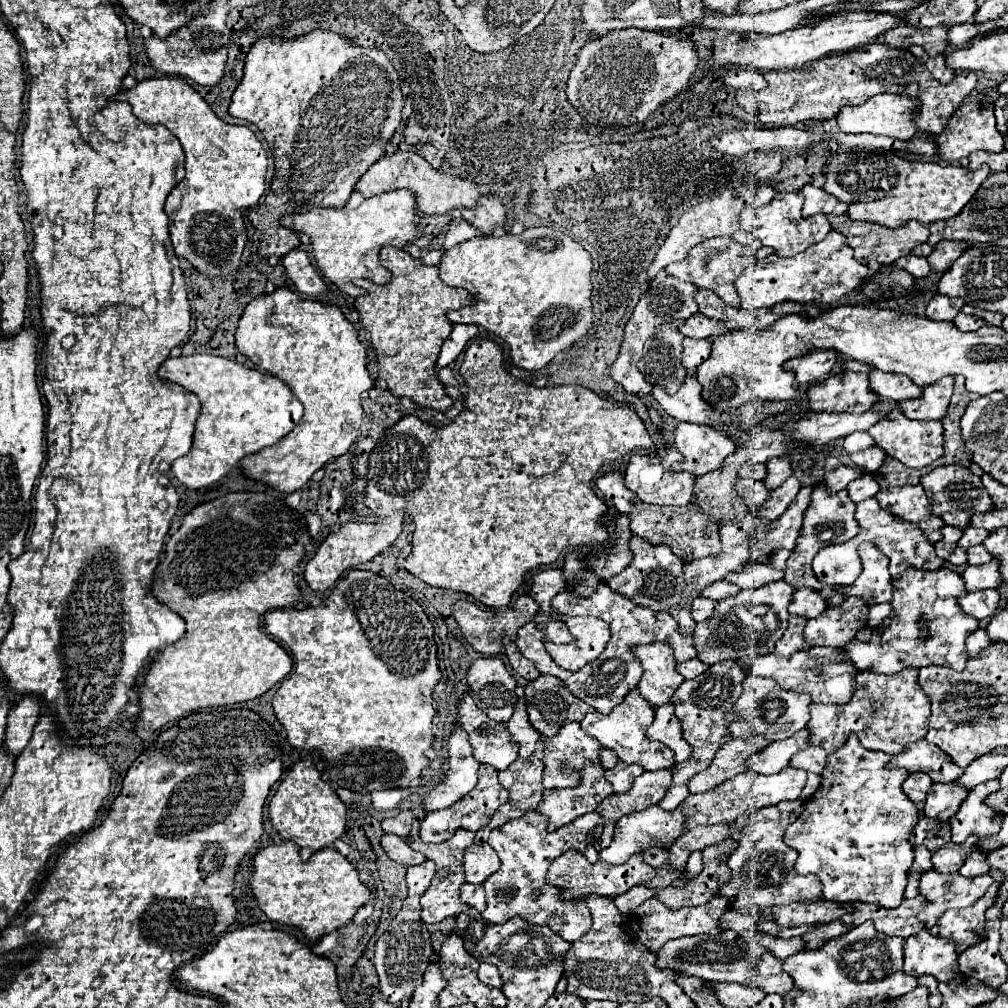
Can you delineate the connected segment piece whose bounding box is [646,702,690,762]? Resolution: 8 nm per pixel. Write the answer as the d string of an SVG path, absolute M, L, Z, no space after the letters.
M672 702L656 708L656 718L646 730L646 738L666 744L674 752L676 762L682 762L690 756L690 746L682 736L680 720L675 716L675 706Z

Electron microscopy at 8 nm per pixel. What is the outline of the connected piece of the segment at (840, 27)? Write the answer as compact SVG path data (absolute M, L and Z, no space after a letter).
M846 12L836 14L834 18L826 18L814 26L798 26L780 34L756 34L756 32L728 32L718 30L714 40L714 68L720 66L744 66L744 68L760 68L760 70L796 70L804 68L808 62L818 60L826 54L850 52L866 42L872 42L886 30L896 26L906 26L908 22L898 14L886 12Z

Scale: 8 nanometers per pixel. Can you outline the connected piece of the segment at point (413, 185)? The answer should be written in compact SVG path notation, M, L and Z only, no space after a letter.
M394 152L392 156L382 156L378 162L374 162L366 174L356 182L356 192L360 192L364 198L384 194L390 190L406 188L416 196L416 206L422 214L446 214L454 208L470 208L478 200L480 192L474 182L468 182L464 178L448 176L438 170L434 170L420 154L416 152Z

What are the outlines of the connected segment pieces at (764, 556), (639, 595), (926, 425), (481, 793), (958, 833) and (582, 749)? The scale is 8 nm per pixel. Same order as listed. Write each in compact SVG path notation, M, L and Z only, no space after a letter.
M812 486L801 488L794 502L786 508L786 512L776 520L774 528L760 540L756 546L752 544L752 558L756 562L766 562L776 570L786 570L786 560L796 546L796 538L802 528L804 512L811 502Z
M632 536L630 540L630 550L632 550L632 562L616 576L612 576L608 580L608 586L630 598L634 604L638 606L648 606L652 610L668 610L670 606L678 604L678 598L682 596L682 582L684 582L684 574L682 574L682 566L684 562L670 550L670 546L666 544L650 544L646 540L642 540L640 536Z
M892 406L890 418L886 422L878 422L878 426L872 426L868 434L874 438L876 446L882 448L888 456L894 456L908 468L924 468L930 466L934 460L938 460L944 452L944 436L942 436L942 422L920 422L906 418L898 406Z
M480 764L480 776L478 776L478 784L476 788L466 794L462 800L458 800L454 806L450 806L450 810L440 810L434 814L426 814L426 818L420 824L420 838L424 842L444 842L448 838L452 838L452 834L458 828L468 828L472 832L480 830L482 826L488 824L488 820L492 818L492 814L508 800L508 790L498 782L498 770L488 766L488 764Z
M998 780L978 784L970 790L966 802L962 802L956 816L950 820L952 826L952 842L962 844L968 836L994 836L1000 832L1002 814L998 810L988 808L984 800L998 790Z
M570 722L566 726L562 726L562 730L558 732L558 736L554 738L540 738L538 746L534 750L534 756L540 758L546 766L544 770L544 786L550 788L568 788L568 786L576 786L580 782L578 770L584 766L584 762L594 762L600 764L598 754L600 754L600 742L592 736L588 736L578 722Z

